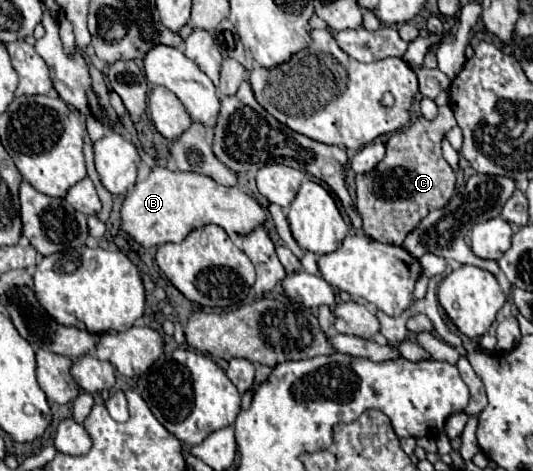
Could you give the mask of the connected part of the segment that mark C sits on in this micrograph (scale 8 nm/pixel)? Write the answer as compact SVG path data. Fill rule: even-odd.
M443 105L433 121L419 115L411 125L385 143L385 157L373 171L357 175L357 211L363 219L365 233L379 243L401 245L405 235L431 211L449 203L455 189L455 173L441 155L441 141L445 133L457 125L453 111Z

